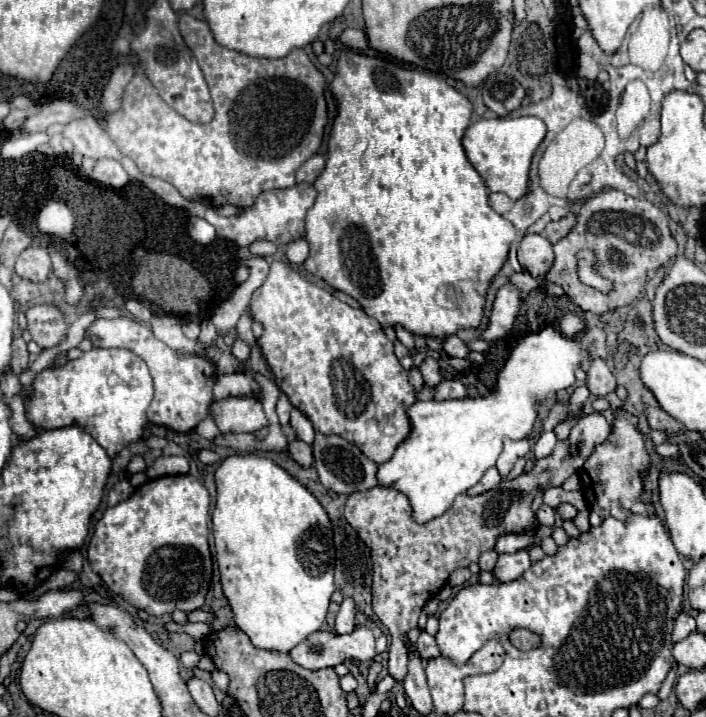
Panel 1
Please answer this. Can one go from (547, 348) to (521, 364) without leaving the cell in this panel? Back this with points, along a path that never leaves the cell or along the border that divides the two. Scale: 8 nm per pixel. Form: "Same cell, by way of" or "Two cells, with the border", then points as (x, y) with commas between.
Same cell, by way of (533, 358)

